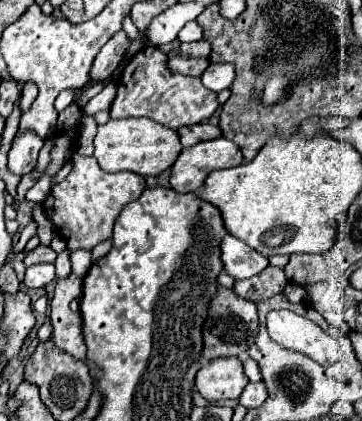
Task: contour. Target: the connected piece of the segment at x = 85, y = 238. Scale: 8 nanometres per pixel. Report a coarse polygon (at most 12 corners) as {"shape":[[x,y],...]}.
{"shape":[[95,157],[45,199],[67,249],[91,251],[145,189],[145,177],[105,173]]}

